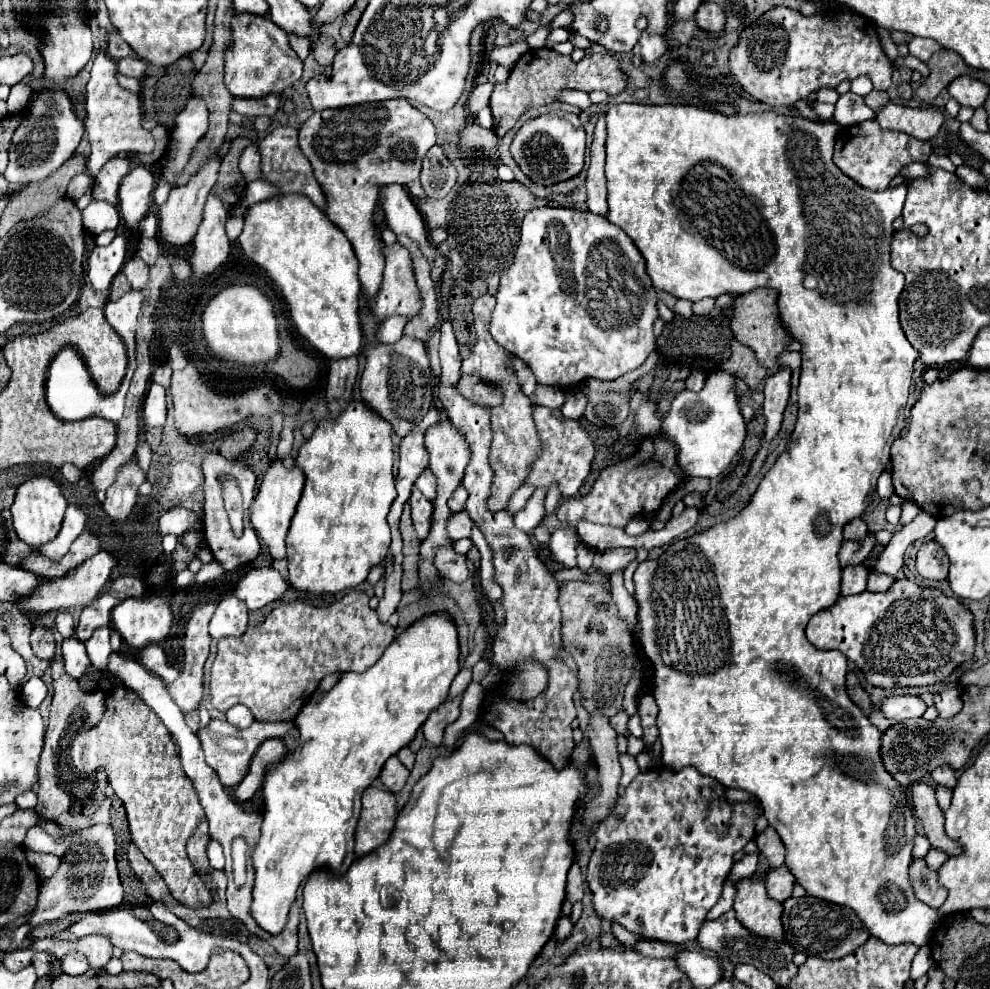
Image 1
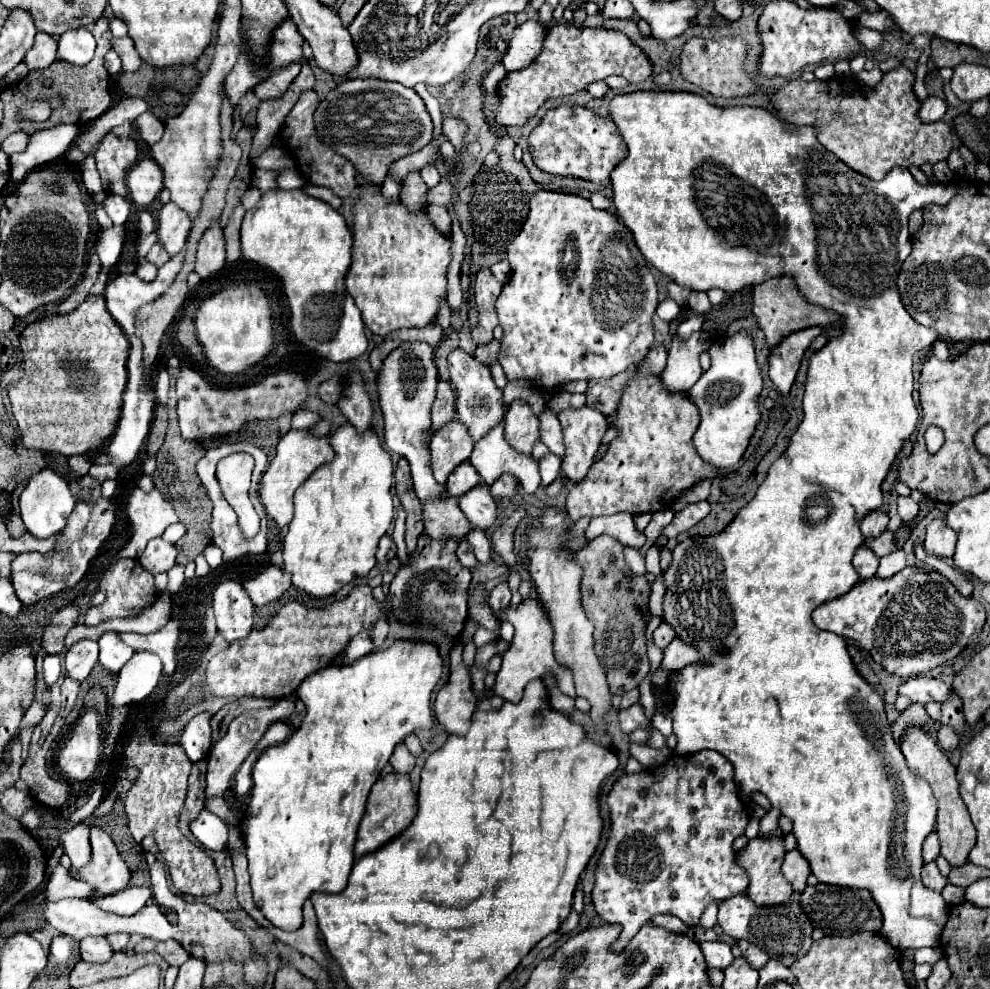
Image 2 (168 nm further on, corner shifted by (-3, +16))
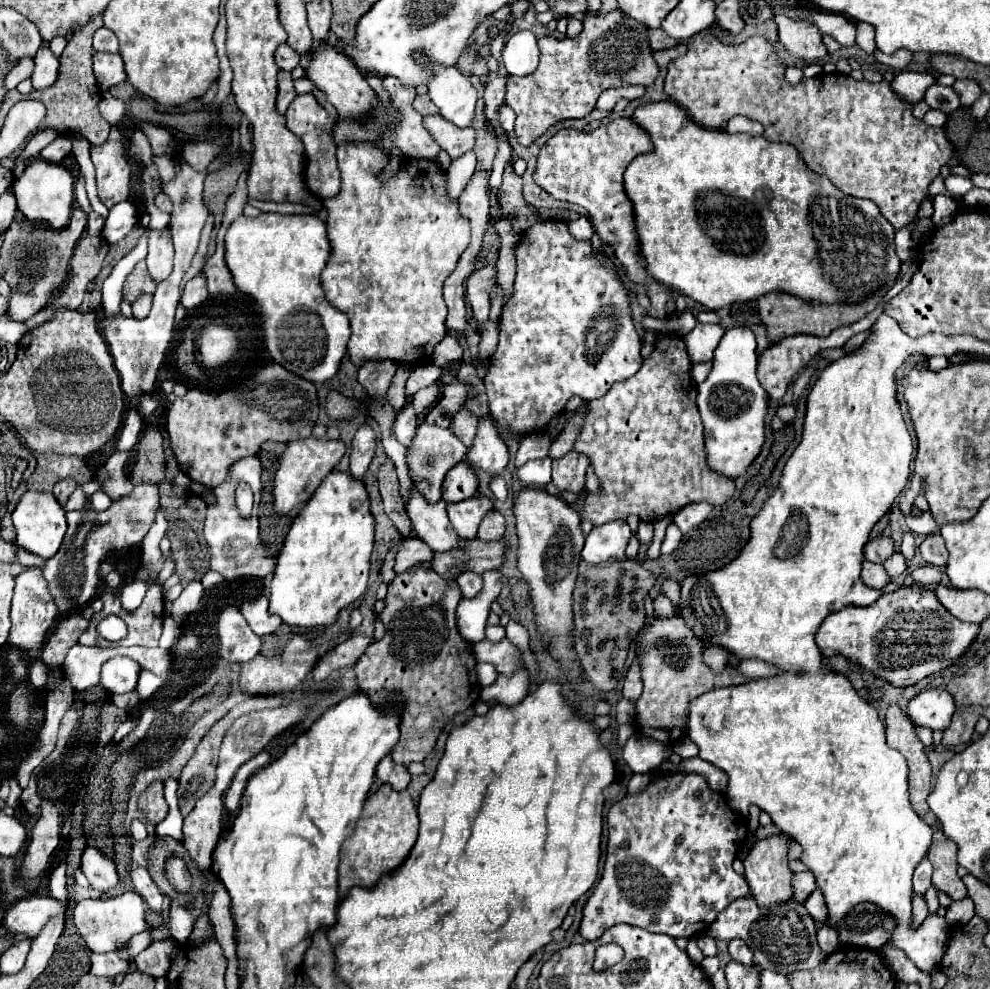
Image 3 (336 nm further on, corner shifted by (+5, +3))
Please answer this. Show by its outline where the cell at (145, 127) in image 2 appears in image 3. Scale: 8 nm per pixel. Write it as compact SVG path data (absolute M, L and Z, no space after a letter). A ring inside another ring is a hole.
M154 157L154 163L160 171L162 181L170 181L174 177L174 161L172 159L164 159L164 157Z

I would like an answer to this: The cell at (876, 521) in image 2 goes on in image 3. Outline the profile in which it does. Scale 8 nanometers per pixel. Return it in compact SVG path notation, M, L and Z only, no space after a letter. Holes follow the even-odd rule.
M882 535L864 547L864 557L866 557L866 561L872 561L872 563L884 563L894 551L896 551L894 541L890 537Z

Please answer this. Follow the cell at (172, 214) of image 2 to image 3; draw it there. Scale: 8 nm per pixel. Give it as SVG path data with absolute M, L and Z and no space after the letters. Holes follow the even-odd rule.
M168 229L150 231L146 265L156 285L172 273L172 257L174 257L174 247L172 247L172 235L168 233Z

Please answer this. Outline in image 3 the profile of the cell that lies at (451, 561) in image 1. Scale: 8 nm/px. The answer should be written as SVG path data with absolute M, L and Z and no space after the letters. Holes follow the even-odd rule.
M472 571L460 573L460 577L456 579L456 583L458 583L458 587L460 587L460 591L462 591L462 595L466 599L476 597L480 593L480 589L482 589L482 577L478 573L472 573Z

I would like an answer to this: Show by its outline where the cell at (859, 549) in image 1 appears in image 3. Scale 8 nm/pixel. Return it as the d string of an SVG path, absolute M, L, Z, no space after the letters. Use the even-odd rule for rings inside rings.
M894 553L894 555L892 555L888 561L884 561L882 565L886 567L886 571L888 571L888 575L890 575L890 577L904 575L904 573L906 573L906 569L908 569L906 559L904 559L904 555L902 555L902 553Z

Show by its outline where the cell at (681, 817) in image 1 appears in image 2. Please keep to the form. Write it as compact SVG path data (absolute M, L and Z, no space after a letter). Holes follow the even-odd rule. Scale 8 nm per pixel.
M700 750L688 758L678 758L678 760L672 760L660 768L654 768L654 770L642 770L642 772L634 772L634 774L624 774L620 776L620 780L612 786L610 794L608 794L608 806L610 806L610 836L608 836L608 842L604 846L604 852L598 860L598 866L596 866L596 884L594 884L594 890L592 890L592 902L594 902L594 908L598 912L598 916L602 920L606 920L608 924L620 924L624 928L622 936L620 936L620 948L640 930L642 924L646 924L652 916L656 914L670 914L670 916L676 916L680 918L686 926L696 926L700 922L700 916L702 912L706 910L706 906L712 902L712 900L726 900L726 898L732 898L740 892L746 890L748 886L748 878L746 878L746 872L734 864L734 850L732 850L732 842L734 838L742 836L744 834L744 828L748 824L748 812L738 796L738 788L734 784L734 768L732 768L732 762L728 762L722 754L714 752L714 750Z

